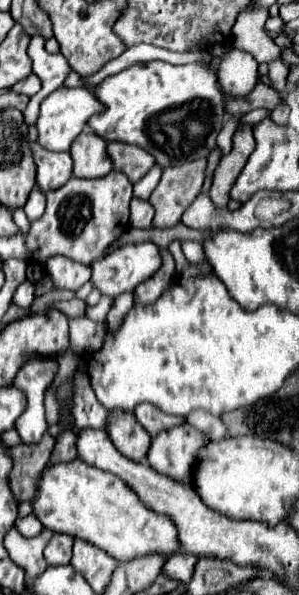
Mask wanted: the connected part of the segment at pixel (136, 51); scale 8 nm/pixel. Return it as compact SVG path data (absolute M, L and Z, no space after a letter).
M141 43L137 46L128 48L118 58L106 63L106 65L104 65L98 72L93 74L92 77L85 77L82 78L82 80L86 85L97 85L106 77L114 75L133 64L146 63L153 60L166 61L174 65L183 65L196 61L210 63L210 61L212 61L212 56L207 50L178 53L150 44Z

